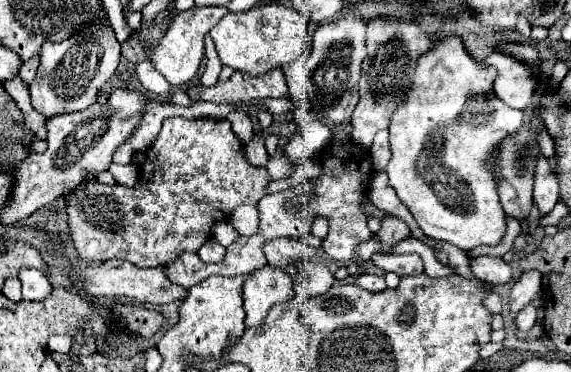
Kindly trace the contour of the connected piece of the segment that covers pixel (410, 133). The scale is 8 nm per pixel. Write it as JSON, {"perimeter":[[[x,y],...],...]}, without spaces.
{"perimeter":[[[450,34],[438,40],[428,52],[418,58],[414,80],[404,98],[404,104],[398,106],[398,110],[392,114],[392,158],[384,170],[388,174],[390,186],[396,190],[404,206],[408,206],[426,236],[454,244],[460,250],[470,250],[480,244],[498,244],[506,232],[506,216],[500,208],[490,162],[496,144],[504,138],[504,134],[516,130],[522,124],[524,112],[500,104],[490,114],[476,114],[476,96],[488,94],[494,78],[496,70],[482,68],[480,62],[474,60],[464,48],[462,38]]]}

